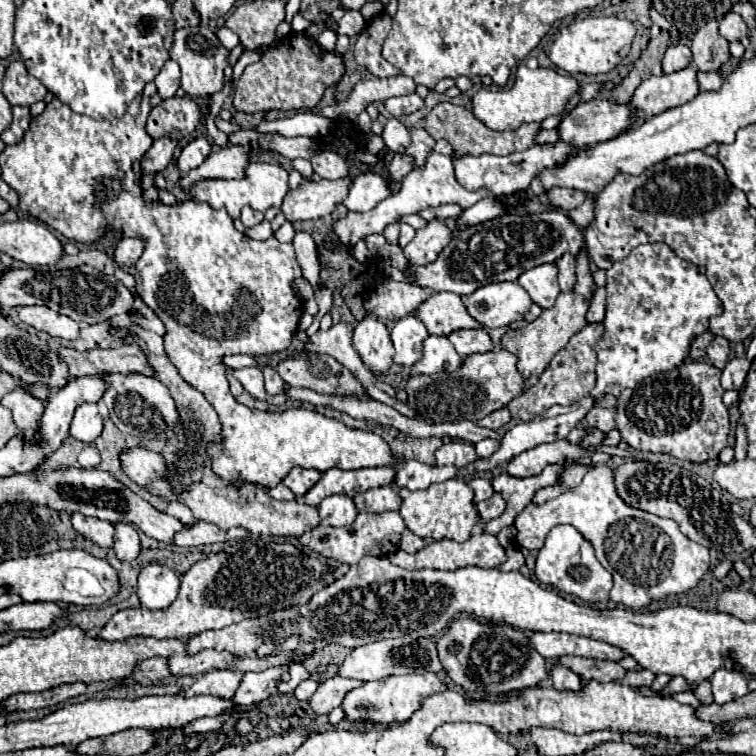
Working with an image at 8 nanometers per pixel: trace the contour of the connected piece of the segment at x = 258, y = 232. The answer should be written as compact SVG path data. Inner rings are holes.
M262 221L262 223L258 223L256 227L246 229L246 235L248 235L250 239L268 239L268 237L272 235L270 223L268 223L268 221Z

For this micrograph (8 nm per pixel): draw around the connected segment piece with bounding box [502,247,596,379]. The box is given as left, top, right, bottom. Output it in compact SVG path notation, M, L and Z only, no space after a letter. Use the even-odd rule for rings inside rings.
M586 247L584 251L580 251L580 255L576 255L576 285L572 291L566 291L566 293L560 293L558 299L556 299L556 305L552 309L544 309L540 317L536 317L532 323L528 323L526 327L522 329L516 329L516 331L508 331L504 337L502 337L502 347L516 353L518 355L518 369L520 373L526 377L526 379L534 379L538 377L550 363L550 359L568 345L570 337L580 331L584 325L586 325L586 313L588 313L588 307L590 307L590 301L592 301L592 295L596 291L596 283L592 279L592 271L590 271L590 259L586 255Z

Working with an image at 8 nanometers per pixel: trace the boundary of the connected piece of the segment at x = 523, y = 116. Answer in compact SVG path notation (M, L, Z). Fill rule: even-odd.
M518 65L518 71L514 75L512 87L482 87L472 97L472 113L490 129L494 131L506 131L506 129L518 129L520 125L532 123L532 121L544 121L550 115L556 115L564 109L568 97L578 93L578 81L570 75L560 75L554 69L528 69L526 65Z

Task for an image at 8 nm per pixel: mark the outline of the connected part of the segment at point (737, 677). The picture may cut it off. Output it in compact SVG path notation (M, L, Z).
M722 667L712 675L712 693L714 693L714 701L718 705L724 705L728 701L736 701L736 699L744 697L746 693L750 693L748 679L738 669Z

